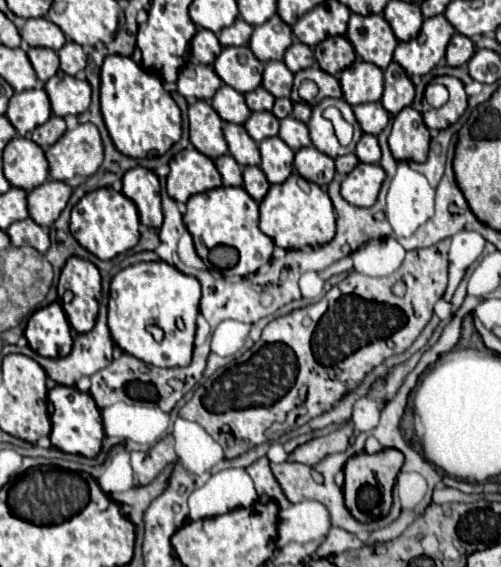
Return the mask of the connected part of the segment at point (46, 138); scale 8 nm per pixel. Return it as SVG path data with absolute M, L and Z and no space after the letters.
M52 114L46 124L36 126L36 128L32 130L32 140L34 140L36 144L40 144L42 148L48 148L48 146L52 146L64 132L66 132L66 122L64 122L64 118Z

